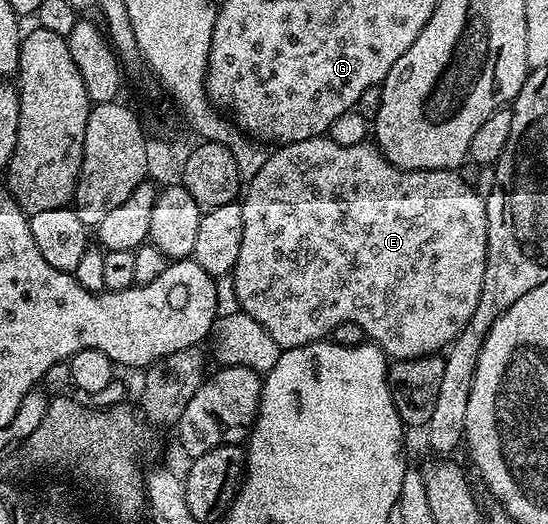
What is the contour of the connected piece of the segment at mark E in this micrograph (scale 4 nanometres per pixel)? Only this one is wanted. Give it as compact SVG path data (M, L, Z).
M329 136L312 137L311 139L303 139L302 141L291 141L282 144L274 153L270 152L266 156L263 167L259 167L259 175L252 177L243 189L243 196L240 198L239 204L243 211L243 243L239 246L239 259L235 263L232 271L233 282L235 283L235 295L241 304L240 312L251 315L251 319L255 319L259 323L263 323L263 327L267 331L267 335L271 335L271 339L275 339L275 343L279 343L282 350L294 349L300 345L306 345L312 341L319 341L330 336L332 329L337 329L340 325L357 324L363 332L366 333L368 340L372 344L377 345L383 350L386 358L396 359L398 361L410 361L416 357L428 357L437 355L446 347L453 344L453 340L459 335L459 331L463 331L463 327L467 327L467 323L471 319L471 315L475 315L475 307L479 303L479 295L481 294L481 285L485 281L485 260L487 259L487 211L485 210L484 196L479 192L476 193L463 178L460 172L452 169L400 169L395 167L388 159L386 159L376 144L362 143L352 145L351 147L343 147L339 143L335 143Z

